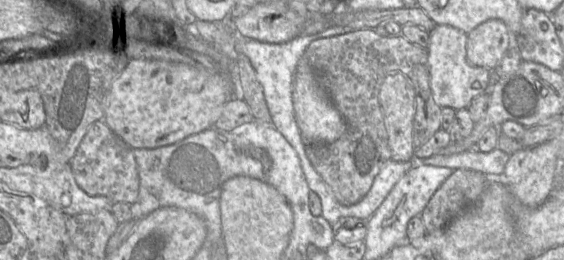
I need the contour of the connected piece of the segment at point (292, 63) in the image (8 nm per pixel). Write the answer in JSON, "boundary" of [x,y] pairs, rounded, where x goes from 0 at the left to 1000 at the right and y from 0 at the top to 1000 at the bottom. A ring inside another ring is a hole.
{"boundary":[[[585,100],[571,123],[546,138],[527,138],[511,162],[495,169],[468,165],[420,135],[422,192],[441,227],[454,277],[454,296],[466,338],[484,485],[504,523],[511,550],[521,554],[534,604],[546,604],[546,573],[543,569],[544,554],[534,527],[521,442],[518,354],[525,258],[537,219],[543,185],[555,158],[606,135],[622,119],[624,115],[610,112],[608,104]]]}

